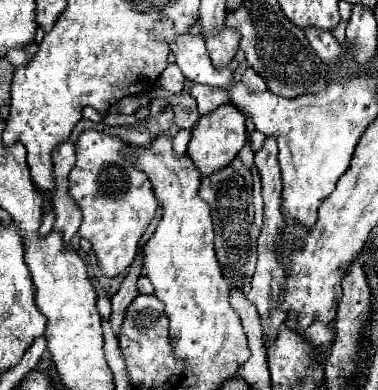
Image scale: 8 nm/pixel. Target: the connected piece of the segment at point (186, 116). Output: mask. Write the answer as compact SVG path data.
M154 88L146 92L145 95L150 100L162 98L170 102L174 106L174 122L180 128L188 128L190 130L196 124L196 120L200 118L200 114L196 110L196 100L186 92L182 92L182 96L176 96L161 88Z

